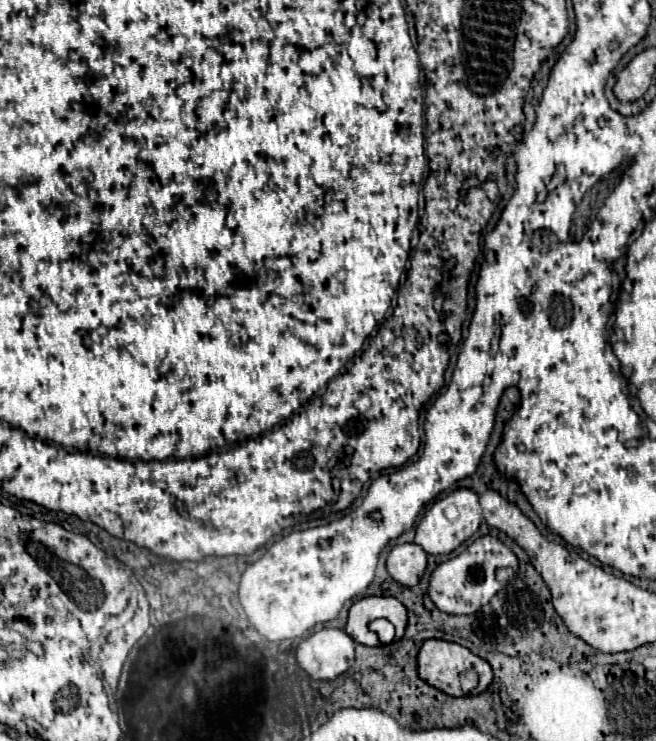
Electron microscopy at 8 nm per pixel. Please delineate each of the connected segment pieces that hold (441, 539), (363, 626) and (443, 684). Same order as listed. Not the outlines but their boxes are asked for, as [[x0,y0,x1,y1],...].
[[414,488,482,554],[346,596,406,646],[418,640,492,696]]

